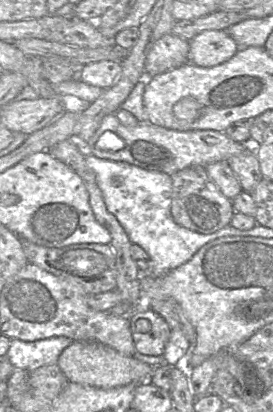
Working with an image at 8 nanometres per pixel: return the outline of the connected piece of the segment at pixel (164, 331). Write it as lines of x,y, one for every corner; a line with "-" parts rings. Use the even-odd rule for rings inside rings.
145,307
128,316
130,329
136,352
148,356
163,355
165,344
169,339
171,330
167,322
153,309
-
147,320
150,325
148,332
140,332
137,329
137,321

